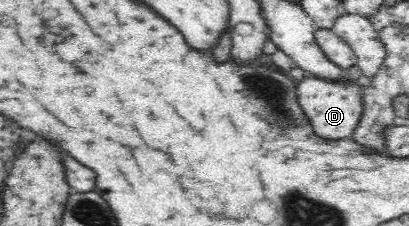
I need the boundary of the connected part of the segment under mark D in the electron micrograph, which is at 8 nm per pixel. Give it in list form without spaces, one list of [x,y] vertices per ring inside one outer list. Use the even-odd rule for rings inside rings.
[[[313,76],[297,81],[295,92],[301,113],[313,126],[313,132],[325,140],[349,139],[363,112],[362,97],[356,82],[335,83]]]

